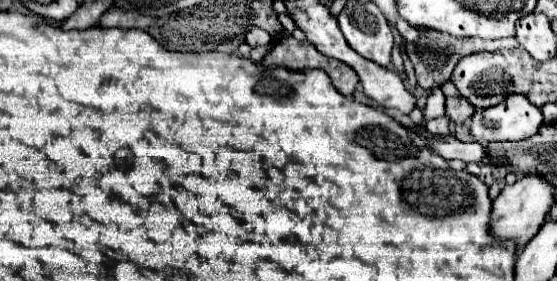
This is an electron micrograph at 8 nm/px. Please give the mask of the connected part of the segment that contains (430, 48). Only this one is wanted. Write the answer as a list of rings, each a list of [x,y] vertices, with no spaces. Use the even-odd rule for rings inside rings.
[[[420,31],[422,33],[422,41],[418,45],[408,45],[412,49],[408,49],[408,57],[414,65],[414,71],[416,71],[416,79],[418,79],[418,85],[424,87],[424,89],[432,89],[432,87],[438,87],[442,85],[444,81],[450,79],[452,75],[452,69],[454,65],[458,63],[458,59],[470,55],[470,53],[478,53],[478,51],[502,51],[506,49],[515,49],[519,46],[515,37],[507,37],[495,40],[484,39],[458,39],[458,37],[450,37],[450,35],[442,35],[442,33],[436,33],[436,31]]]

